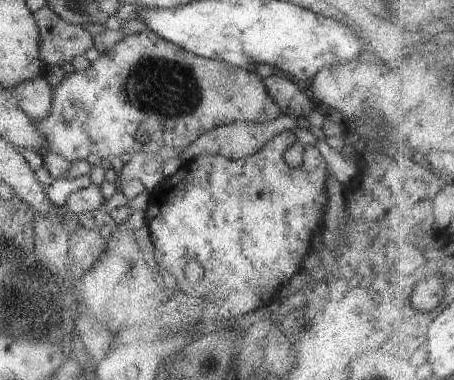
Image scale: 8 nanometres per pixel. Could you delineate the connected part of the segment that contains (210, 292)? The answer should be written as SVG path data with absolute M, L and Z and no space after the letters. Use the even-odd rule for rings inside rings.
M283 130L272 135L268 143L262 143L254 154L239 161L200 155L200 165L198 159L184 163L150 192L145 222L155 259L175 278L179 290L203 300L202 315L210 320L232 320L268 305L280 285L287 287L290 277L305 269L303 257L311 250L312 233L319 226L318 215L322 215L326 195L322 195L322 163L317 163L318 151L314 147L302 147L302 164L286 167L284 154L290 143L294 143L294 135ZM190 263L200 269L196 281L187 278L186 267Z

